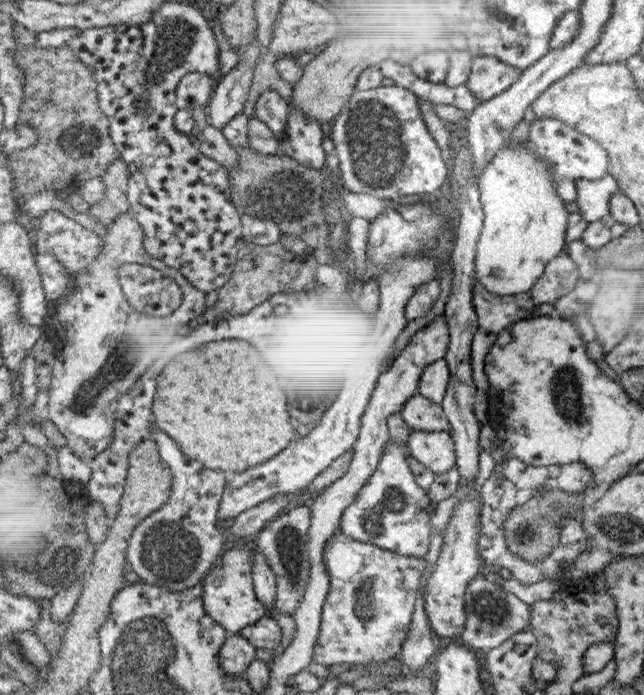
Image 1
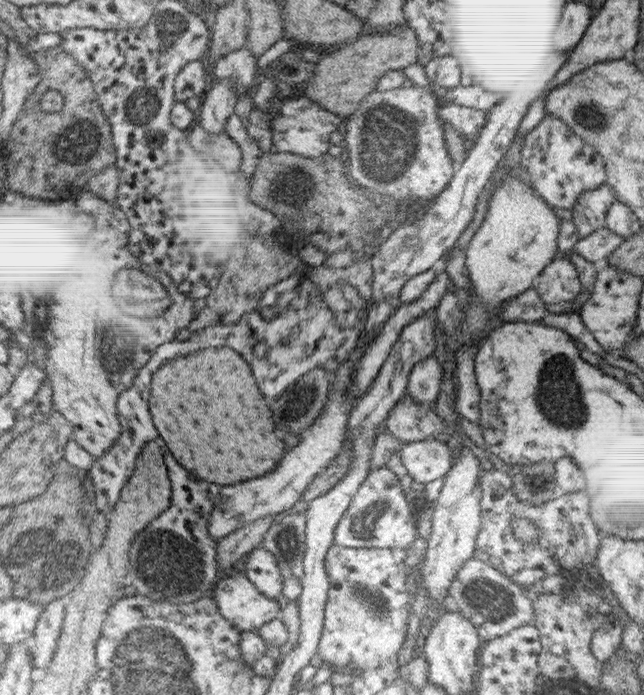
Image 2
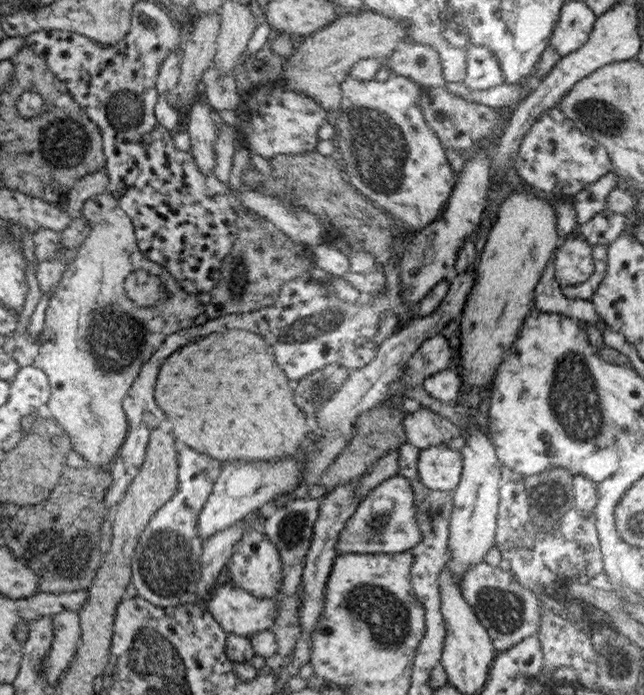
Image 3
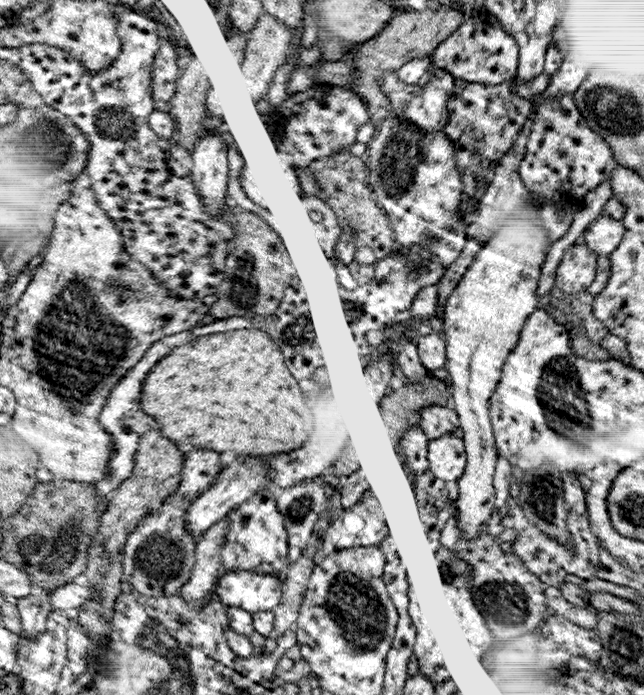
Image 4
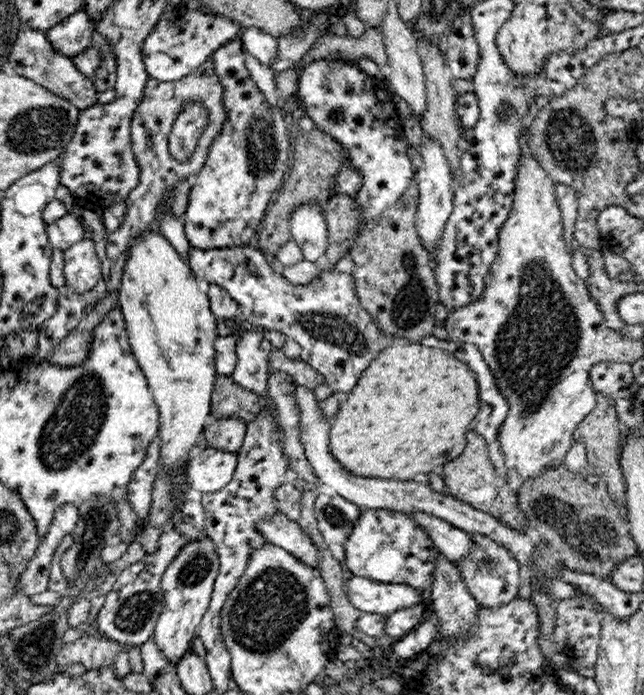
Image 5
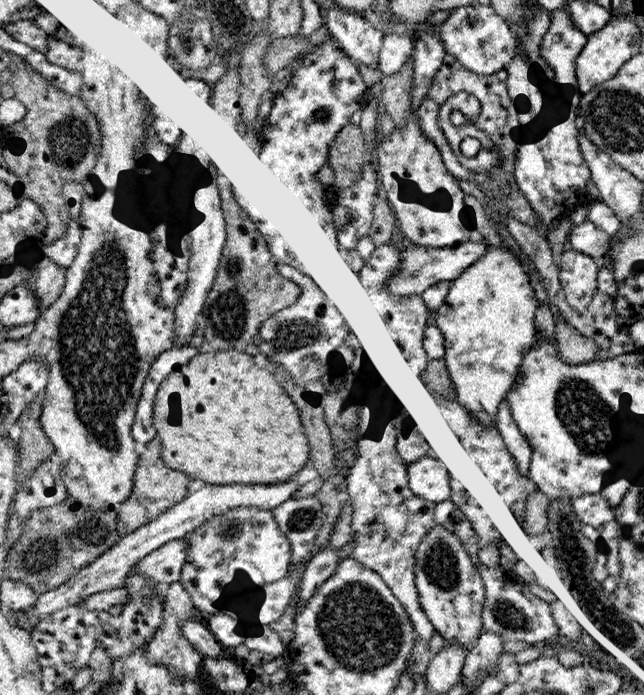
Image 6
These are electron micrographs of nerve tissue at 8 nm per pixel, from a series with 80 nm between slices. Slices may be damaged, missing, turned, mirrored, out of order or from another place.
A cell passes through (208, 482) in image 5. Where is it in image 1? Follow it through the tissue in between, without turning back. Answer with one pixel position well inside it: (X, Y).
(436, 449)

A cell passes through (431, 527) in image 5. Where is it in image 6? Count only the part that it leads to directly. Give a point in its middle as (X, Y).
(164, 567)

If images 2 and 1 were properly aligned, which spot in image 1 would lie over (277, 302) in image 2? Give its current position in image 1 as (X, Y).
(287, 302)

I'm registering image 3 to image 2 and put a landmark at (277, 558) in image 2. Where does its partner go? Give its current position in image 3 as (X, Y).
(274, 558)

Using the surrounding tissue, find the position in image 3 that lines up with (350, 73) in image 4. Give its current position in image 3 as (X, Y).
(301, 63)

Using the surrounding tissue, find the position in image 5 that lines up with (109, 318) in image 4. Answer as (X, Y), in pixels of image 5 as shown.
(511, 316)

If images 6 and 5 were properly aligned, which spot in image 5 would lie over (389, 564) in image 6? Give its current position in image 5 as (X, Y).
(245, 554)

